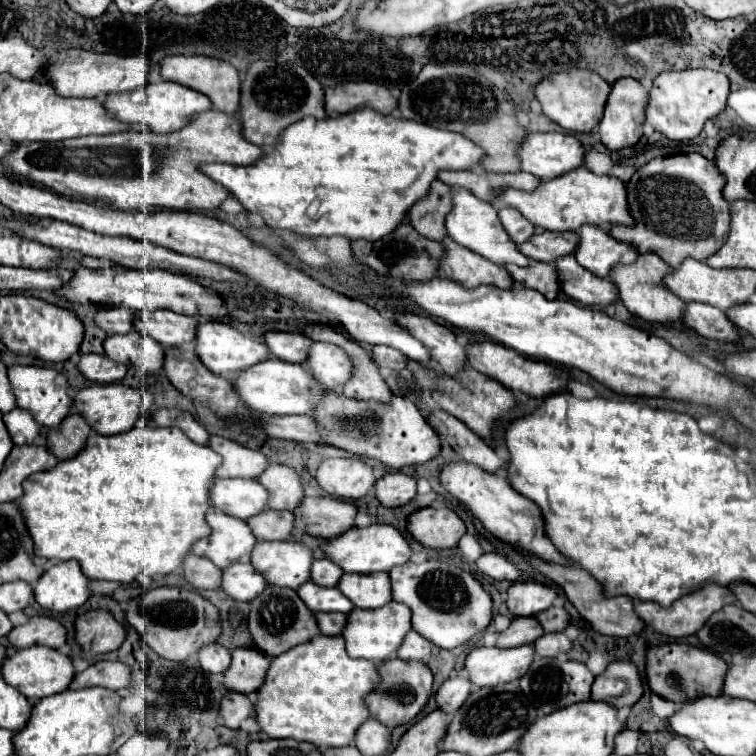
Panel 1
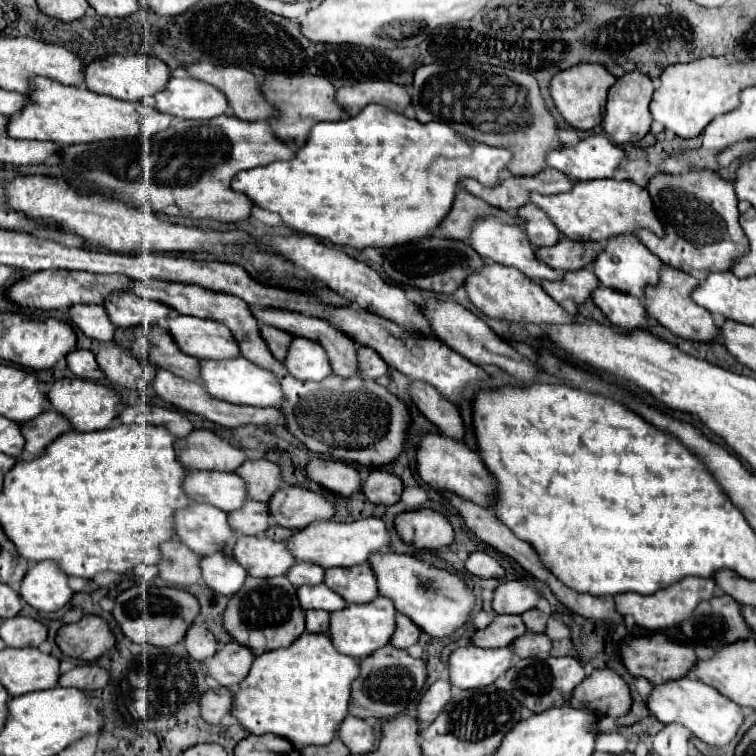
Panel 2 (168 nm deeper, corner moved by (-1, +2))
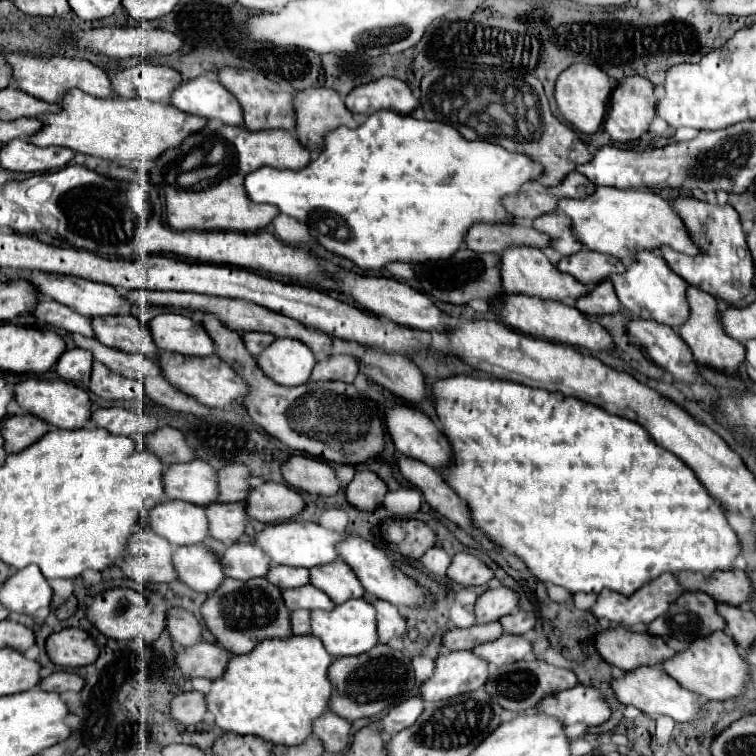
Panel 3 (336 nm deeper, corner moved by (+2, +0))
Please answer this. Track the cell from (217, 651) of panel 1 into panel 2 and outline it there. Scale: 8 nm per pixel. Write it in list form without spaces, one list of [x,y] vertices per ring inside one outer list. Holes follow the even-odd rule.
[[[194,622],[192,628],[186,632],[184,644],[186,644],[188,654],[190,654],[194,660],[200,660],[200,662],[216,654],[216,638],[214,638],[214,634],[212,634],[204,624],[200,624],[200,622]]]

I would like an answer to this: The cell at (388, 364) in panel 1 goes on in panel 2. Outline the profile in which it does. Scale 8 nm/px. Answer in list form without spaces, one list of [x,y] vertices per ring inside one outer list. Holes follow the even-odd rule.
[[[358,346],[358,368],[360,368],[360,376],[362,378],[380,378],[386,374],[388,370],[388,364],[376,356],[376,352],[372,348],[366,348],[366,346]]]

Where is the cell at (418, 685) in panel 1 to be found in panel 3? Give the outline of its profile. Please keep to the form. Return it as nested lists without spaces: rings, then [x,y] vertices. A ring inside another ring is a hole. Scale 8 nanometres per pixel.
[[[377,644],[369,654],[359,654],[357,658],[337,658],[329,668],[329,680],[333,682],[333,698],[329,700],[329,710],[345,720],[373,718],[379,712],[387,712],[399,702],[411,696],[409,686],[409,666],[399,650],[387,644]]]

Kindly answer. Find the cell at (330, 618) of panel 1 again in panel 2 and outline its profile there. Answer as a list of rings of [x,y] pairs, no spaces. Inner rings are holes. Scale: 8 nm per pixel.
[[[306,610],[306,630],[308,632],[326,632],[328,630],[328,612],[326,610]]]

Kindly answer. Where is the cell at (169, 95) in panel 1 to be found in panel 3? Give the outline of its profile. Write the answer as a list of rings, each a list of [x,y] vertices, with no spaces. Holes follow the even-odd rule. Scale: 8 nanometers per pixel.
[[[199,76],[183,82],[171,94],[171,106],[201,118],[215,118],[223,124],[241,124],[243,112],[239,102],[215,78]]]

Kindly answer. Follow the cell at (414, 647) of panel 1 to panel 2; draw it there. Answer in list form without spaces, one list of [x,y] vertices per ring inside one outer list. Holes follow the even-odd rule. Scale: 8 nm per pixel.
[[[396,614],[396,632],[392,634],[392,646],[406,650],[408,646],[416,644],[420,636],[420,628],[408,620],[408,616],[404,614]]]

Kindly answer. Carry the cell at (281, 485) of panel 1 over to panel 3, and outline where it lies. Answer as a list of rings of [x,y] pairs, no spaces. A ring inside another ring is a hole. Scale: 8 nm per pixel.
[[[227,464],[219,470],[219,484],[221,484],[221,502],[239,502],[245,500],[251,484],[251,470],[245,464]]]

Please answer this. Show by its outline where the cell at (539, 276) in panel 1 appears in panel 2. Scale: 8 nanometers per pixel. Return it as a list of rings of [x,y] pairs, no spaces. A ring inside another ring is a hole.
[[[590,268],[578,270],[578,272],[568,272],[564,274],[564,280],[560,282],[542,282],[542,288],[558,302],[564,300],[572,300],[576,304],[584,304],[586,300],[590,300],[592,292],[600,286],[600,282],[596,280],[596,274]]]

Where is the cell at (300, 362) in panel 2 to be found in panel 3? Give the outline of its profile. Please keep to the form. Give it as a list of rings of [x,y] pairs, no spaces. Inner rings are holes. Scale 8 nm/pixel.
[[[277,338],[265,354],[257,356],[257,362],[261,362],[261,370],[275,382],[281,382],[281,386],[299,386],[311,380],[317,360],[301,340]]]

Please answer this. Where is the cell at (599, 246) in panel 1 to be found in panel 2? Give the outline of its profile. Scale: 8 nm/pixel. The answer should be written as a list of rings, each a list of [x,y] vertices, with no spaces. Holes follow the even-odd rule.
[[[624,234],[624,236],[610,238],[604,252],[596,258],[596,262],[592,266],[594,266],[594,272],[596,272],[598,280],[602,282],[602,286],[642,298],[646,286],[658,284],[660,268],[664,268],[664,262],[656,254],[652,254],[636,236]]]

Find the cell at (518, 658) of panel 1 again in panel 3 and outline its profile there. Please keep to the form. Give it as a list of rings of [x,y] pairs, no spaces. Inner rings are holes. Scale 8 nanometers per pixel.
[[[469,650],[439,654],[435,664],[435,674],[421,686],[421,696],[431,702],[479,690],[489,678],[489,662]]]

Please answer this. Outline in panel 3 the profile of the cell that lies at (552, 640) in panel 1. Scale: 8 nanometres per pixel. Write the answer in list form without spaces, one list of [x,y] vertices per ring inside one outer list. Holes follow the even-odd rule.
[[[503,634],[501,638],[487,642],[485,646],[477,646],[473,652],[481,658],[485,658],[491,664],[503,666],[509,662],[517,662],[523,660],[525,656],[529,656],[533,650],[533,642],[525,640],[523,636],[517,634]]]

